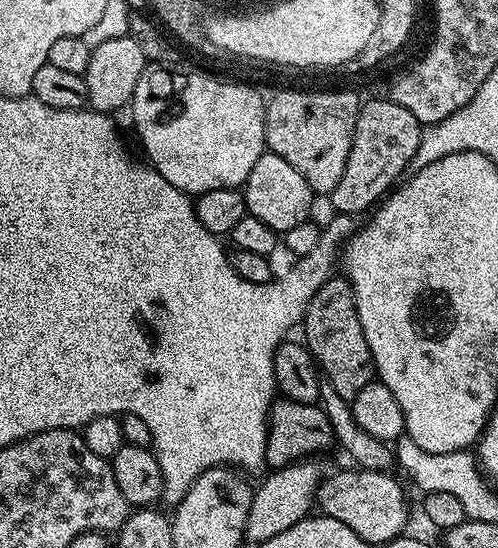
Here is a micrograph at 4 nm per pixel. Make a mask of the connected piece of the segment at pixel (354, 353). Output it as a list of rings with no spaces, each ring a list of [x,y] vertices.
[[[343,277],[327,279],[309,301],[301,324],[305,346],[315,358],[322,378],[348,401],[357,397],[365,385],[376,378],[375,362],[371,356],[373,348],[368,345],[363,326],[357,313],[355,291]]]

